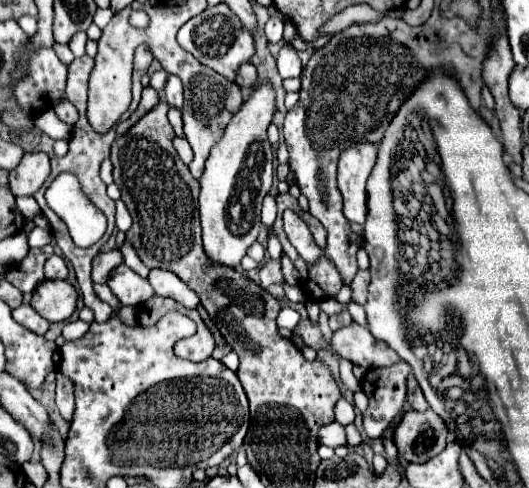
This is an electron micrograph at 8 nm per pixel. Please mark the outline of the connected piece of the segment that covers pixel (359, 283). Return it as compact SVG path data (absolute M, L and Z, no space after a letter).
M358 271L356 277L354 277L352 283L350 283L350 287L352 287L352 291L354 291L352 299L354 299L356 303L360 303L360 305L364 305L364 301L366 301L368 281L370 281L370 273L368 273L368 271Z

